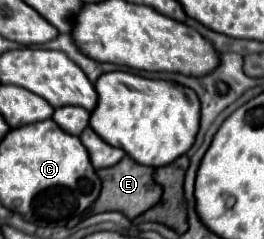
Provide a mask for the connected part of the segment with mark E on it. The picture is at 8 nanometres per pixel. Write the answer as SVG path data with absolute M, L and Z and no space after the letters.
M124 156L116 166L96 170L96 174L102 180L102 190L100 190L98 200L92 204L92 208L88 212L90 214L98 214L98 212L116 210L116 212L122 212L130 220L140 216L142 212L152 208L160 200L160 196L162 196L162 188L152 180L152 172L154 172L152 168L140 166L130 156Z

